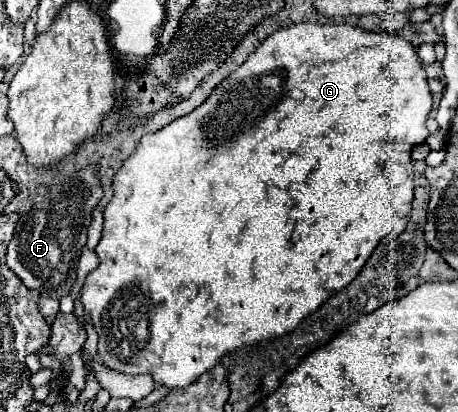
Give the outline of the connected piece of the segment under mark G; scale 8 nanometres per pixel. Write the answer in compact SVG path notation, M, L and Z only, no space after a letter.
M294 24L294 26L282 28L282 30L274 32L274 34L270 34L250 54L250 58L236 72L232 72L228 78L224 78L220 82L220 86L216 86L212 90L212 94L208 96L208 100L202 106L198 106L190 114L170 122L168 126L164 126L162 130L158 130L154 134L144 134L142 140L138 142L136 150L124 160L122 168L114 176L114 196L104 208L104 232L102 232L102 238L100 238L96 250L94 250L98 260L100 260L100 264L98 264L96 270L92 270L86 276L84 286L82 286L84 310L90 314L90 318L94 322L94 330L98 332L98 356L96 356L96 360L106 364L108 368L112 368L116 372L124 372L124 374L152 374L154 382L160 384L160 386L186 388L196 378L200 378L206 370L212 370L218 364L218 360L222 360L228 352L234 352L240 346L250 346L254 342L270 340L270 338L276 338L276 336L282 336L282 334L288 334L286 340L296 340L298 324L308 314L312 314L322 302L326 302L330 296L334 296L336 292L346 288L358 276L358 272L362 270L362 266L370 258L372 250L378 246L378 242L384 236L398 236L398 234L402 234L406 230L408 216L410 216L410 210L412 210L412 190L414 190L414 184L412 184L414 166L412 166L410 154L412 154L412 148L416 148L416 146L426 142L426 138L428 138L426 120L428 120L428 114L432 110L432 94L430 94L430 88L428 88L426 80L428 78L426 78L426 72L424 72L424 64L418 58L416 48L408 40L398 36L398 34L392 34L392 32L370 32L370 30L354 28L354 26L348 26L348 24Z

